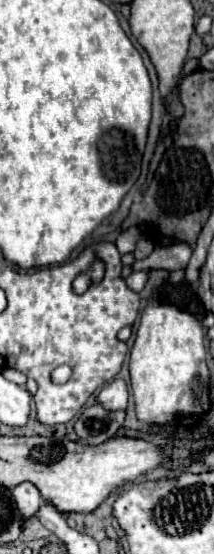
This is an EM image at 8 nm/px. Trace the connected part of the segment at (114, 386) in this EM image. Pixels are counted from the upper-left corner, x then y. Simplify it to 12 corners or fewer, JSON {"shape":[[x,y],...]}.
{"shape":[[124,379],[102,387],[98,403],[108,411],[126,409],[128,387]]}

